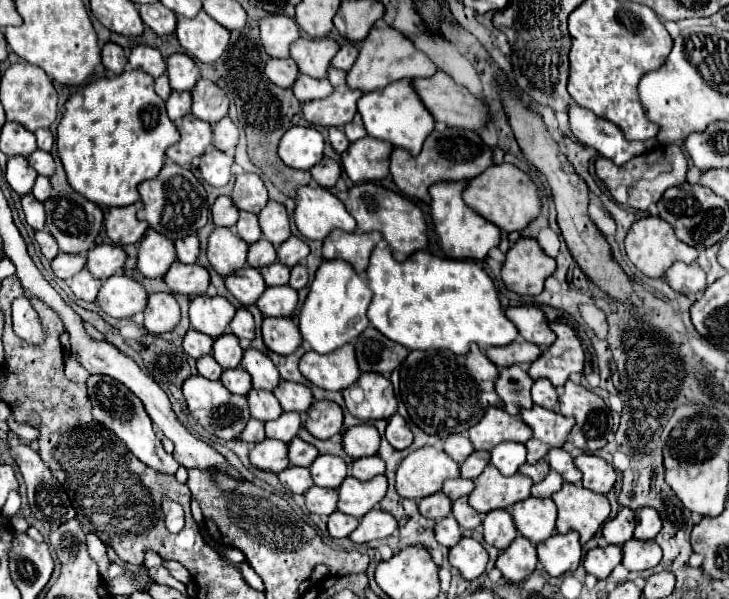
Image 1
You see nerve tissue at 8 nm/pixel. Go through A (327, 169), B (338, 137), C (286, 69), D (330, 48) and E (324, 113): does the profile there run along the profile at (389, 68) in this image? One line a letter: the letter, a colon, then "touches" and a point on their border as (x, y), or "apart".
A: apart
B: apart
C: apart
D: apart
E: touches (350, 87)

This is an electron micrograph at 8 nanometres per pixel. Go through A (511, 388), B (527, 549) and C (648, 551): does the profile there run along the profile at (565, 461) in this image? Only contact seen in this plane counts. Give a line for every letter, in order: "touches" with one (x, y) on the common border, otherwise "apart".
A: apart
B: apart
C: apart

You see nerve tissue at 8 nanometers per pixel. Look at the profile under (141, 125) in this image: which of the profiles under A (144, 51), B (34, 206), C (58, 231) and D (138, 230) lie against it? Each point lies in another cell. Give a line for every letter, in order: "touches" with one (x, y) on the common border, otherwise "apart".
A: touches (142, 70)
B: apart
C: touches (88, 199)
D: touches (122, 206)

